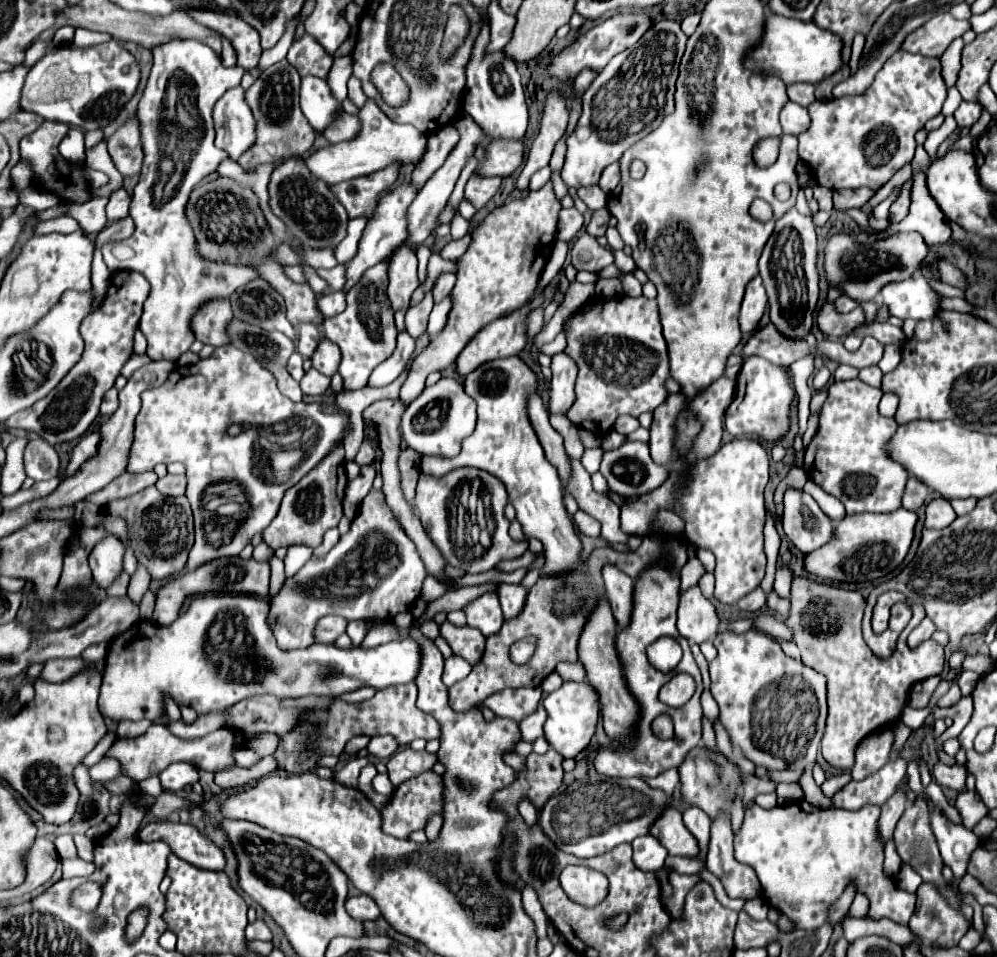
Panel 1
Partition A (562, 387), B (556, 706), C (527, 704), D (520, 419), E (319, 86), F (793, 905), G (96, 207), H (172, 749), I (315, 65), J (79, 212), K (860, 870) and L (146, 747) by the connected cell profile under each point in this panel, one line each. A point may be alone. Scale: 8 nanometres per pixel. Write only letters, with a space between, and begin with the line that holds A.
A
B
C
D
E
F K
G J
H L
I

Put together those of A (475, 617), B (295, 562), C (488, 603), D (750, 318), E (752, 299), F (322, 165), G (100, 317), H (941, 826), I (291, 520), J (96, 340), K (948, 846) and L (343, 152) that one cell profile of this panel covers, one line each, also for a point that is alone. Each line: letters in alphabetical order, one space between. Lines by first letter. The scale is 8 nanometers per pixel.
A C
B
D E
F L
G J
H K
I

